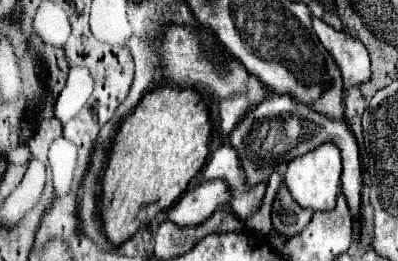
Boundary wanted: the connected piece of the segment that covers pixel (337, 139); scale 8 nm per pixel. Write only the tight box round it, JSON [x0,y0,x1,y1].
[228,89,362,217]

